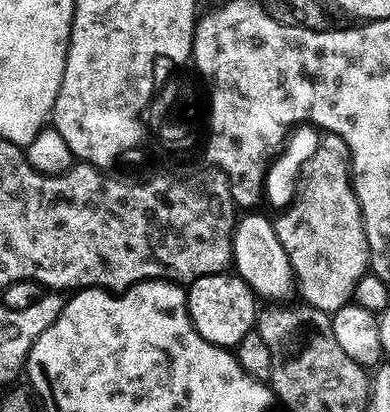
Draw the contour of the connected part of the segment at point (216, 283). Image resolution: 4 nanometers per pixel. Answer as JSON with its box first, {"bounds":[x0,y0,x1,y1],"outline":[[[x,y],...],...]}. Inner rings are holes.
{"bounds":[187,272,259,349],"outline":[[[220,272],[192,281],[187,288],[187,299],[195,330],[199,330],[199,334],[203,334],[203,338],[215,346],[236,349],[239,341],[248,332],[254,331],[259,304],[249,285],[236,274]]]}

